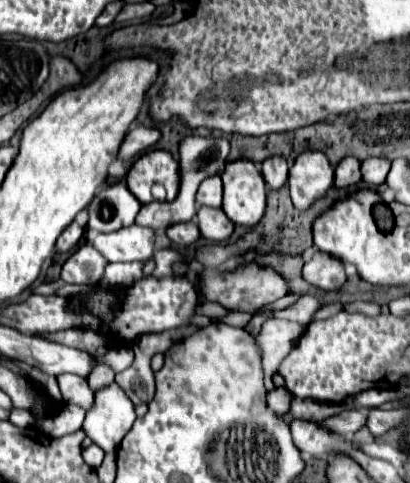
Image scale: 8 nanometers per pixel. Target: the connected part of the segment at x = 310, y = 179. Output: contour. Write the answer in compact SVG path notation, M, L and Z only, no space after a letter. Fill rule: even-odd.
M305 151L295 159L287 183L295 209L307 211L333 187L333 169L321 151Z

